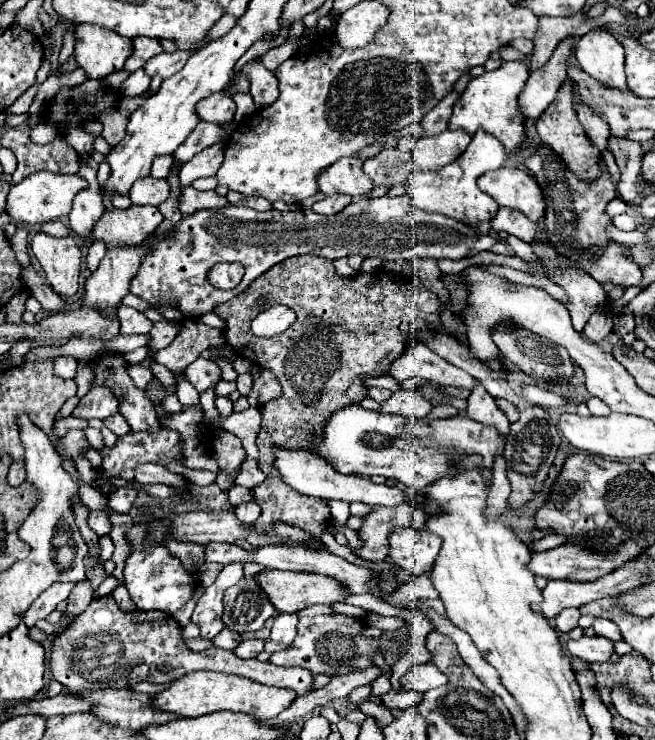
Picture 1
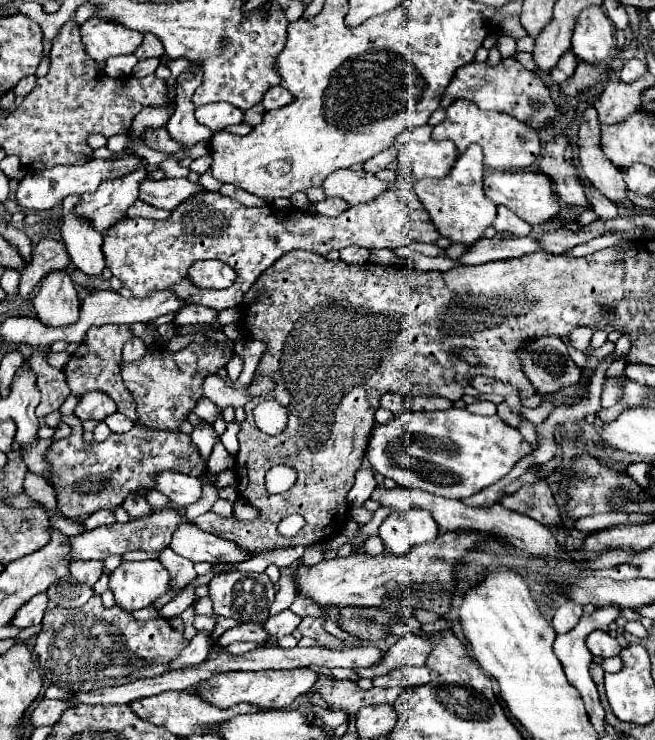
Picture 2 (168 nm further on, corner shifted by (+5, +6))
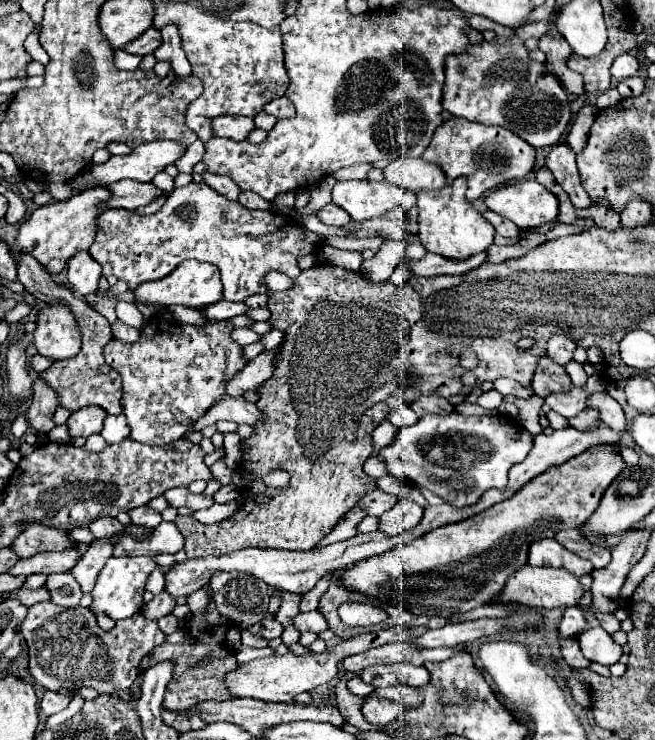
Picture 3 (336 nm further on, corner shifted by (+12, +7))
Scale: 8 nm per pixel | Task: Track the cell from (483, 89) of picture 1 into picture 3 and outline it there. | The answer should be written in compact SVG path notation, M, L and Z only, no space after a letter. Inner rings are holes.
M452 117L442 125L442 129L434 133L432 143L424 151L422 159L428 163L436 163L444 171L448 185L454 179L464 177L468 181L466 199L474 203L490 189L498 189L508 181L524 179L534 169L536 151L532 145L528 145L524 139L516 137L512 131L504 127L488 127L472 123L468 119Z

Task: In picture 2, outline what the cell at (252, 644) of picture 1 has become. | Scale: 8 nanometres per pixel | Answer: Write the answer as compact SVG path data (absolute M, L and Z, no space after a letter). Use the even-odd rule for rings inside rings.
M285 610L285 612L277 614L277 616L269 616L267 622L263 624L263 628L265 628L265 632L267 632L269 638L265 642L261 642L259 648L275 646L279 638L283 638L285 634L293 634L295 628L299 626L299 622L301 622L301 616L293 614L291 610Z

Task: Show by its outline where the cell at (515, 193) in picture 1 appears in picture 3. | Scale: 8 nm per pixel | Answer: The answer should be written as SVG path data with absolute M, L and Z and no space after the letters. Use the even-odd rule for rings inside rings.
M522 179L514 185L492 191L484 203L494 213L510 219L520 229L552 223L558 217L558 203L536 179Z

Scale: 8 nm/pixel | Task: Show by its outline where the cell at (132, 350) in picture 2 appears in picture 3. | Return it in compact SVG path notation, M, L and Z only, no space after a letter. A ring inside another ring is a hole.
M114 321L112 323L112 335L124 343L132 343L132 341L136 341L136 337L140 337L140 331L130 327L130 325L124 325L122 321Z

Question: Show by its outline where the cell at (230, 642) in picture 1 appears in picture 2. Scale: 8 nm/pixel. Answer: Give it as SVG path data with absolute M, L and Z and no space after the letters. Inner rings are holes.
M241 624L223 632L217 642L223 646L229 646L233 642L261 642L263 638L267 638L267 634L263 634L261 624Z

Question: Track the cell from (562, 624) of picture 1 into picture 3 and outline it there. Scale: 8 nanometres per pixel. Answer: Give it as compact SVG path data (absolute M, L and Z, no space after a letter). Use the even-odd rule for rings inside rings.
M572 607L564 611L564 617L560 621L560 635L562 637L576 637L580 631L586 629L586 621L580 607Z

